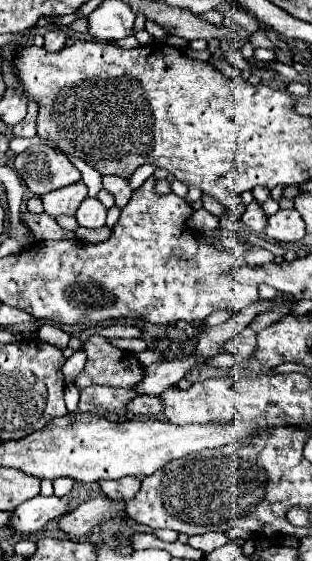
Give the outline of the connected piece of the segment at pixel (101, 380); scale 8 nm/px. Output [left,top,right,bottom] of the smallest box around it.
[74,335,144,389]

